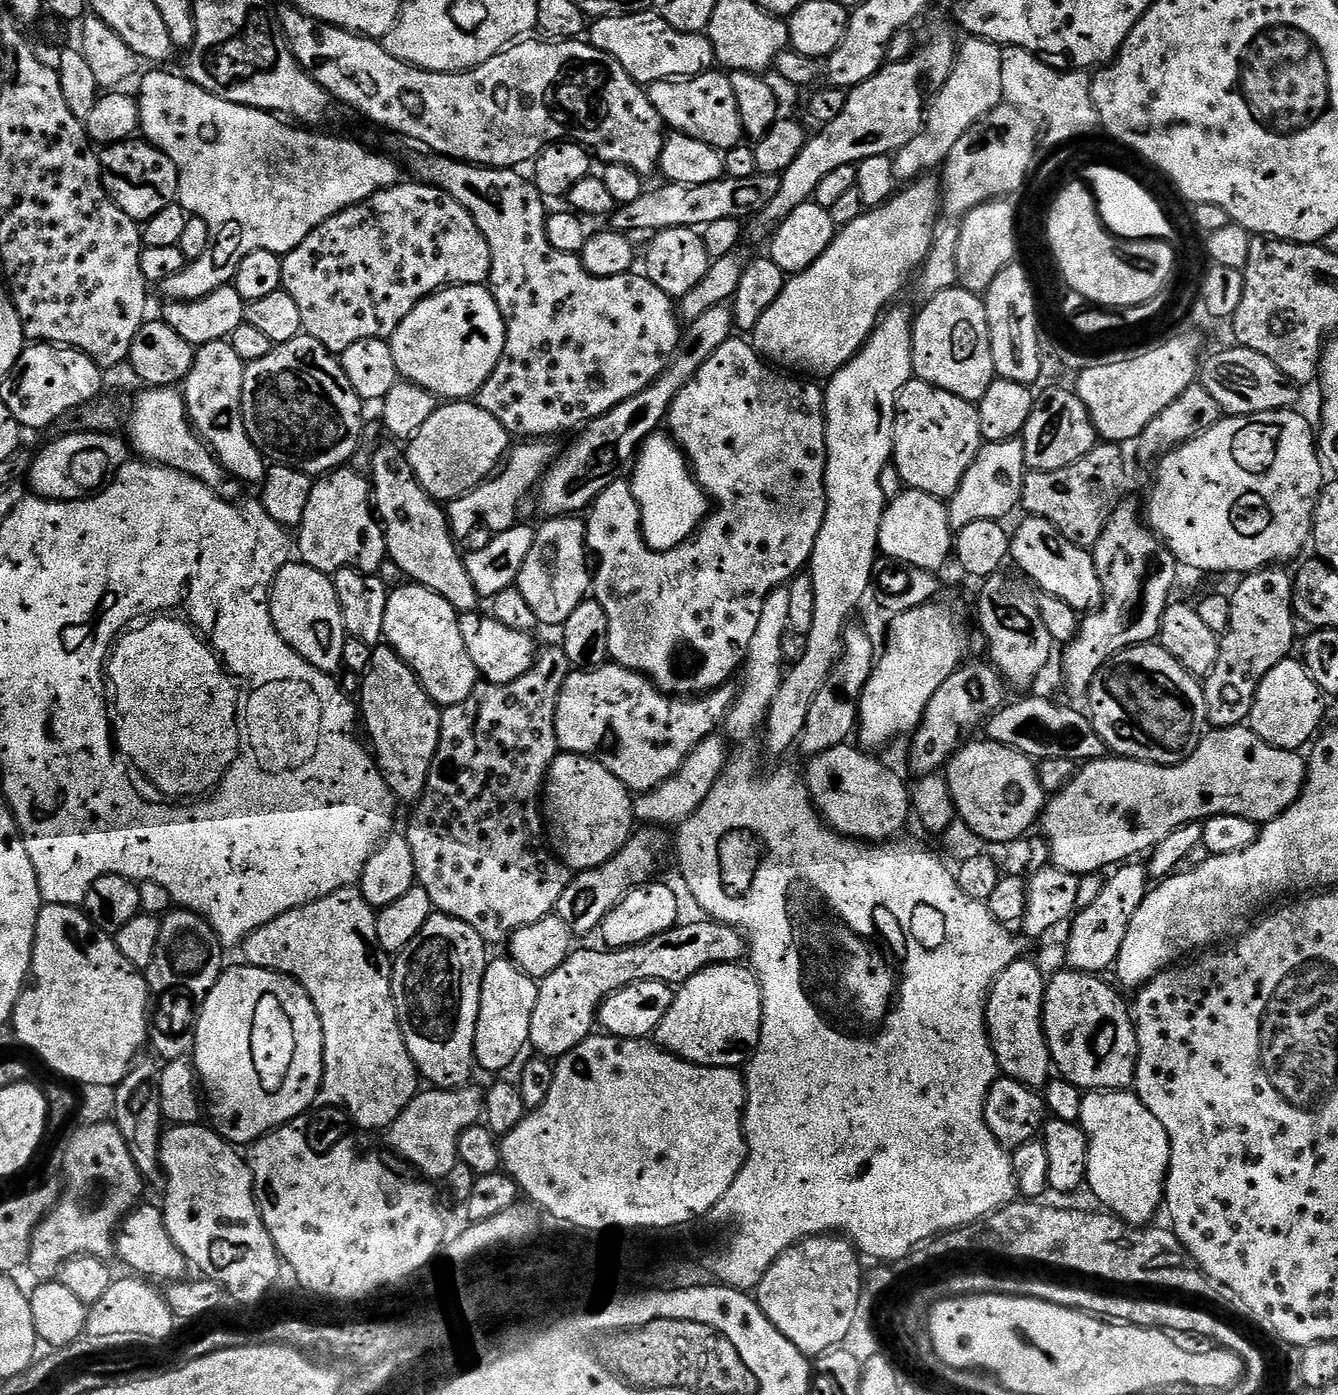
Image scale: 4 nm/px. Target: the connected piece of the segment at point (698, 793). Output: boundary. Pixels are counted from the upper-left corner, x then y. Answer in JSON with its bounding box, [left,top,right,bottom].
[632,735,729,826]

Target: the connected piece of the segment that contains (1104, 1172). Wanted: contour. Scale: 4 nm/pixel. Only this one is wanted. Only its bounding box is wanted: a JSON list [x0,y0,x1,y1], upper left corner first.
[1078,1091,1170,1226]

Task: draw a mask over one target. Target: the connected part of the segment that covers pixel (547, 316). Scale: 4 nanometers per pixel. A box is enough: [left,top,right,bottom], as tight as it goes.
[408,154,682,438]

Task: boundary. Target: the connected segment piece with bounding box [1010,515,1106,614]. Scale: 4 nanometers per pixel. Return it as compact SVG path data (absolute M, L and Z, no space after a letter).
M1025 515L1024 521L1011 533L1011 563L1017 564L1043 595L1066 602L1078 614L1088 614L1099 609L1106 597L1096 563L1089 549L1080 548L1070 538L1063 536L1050 522L1037 516Z

